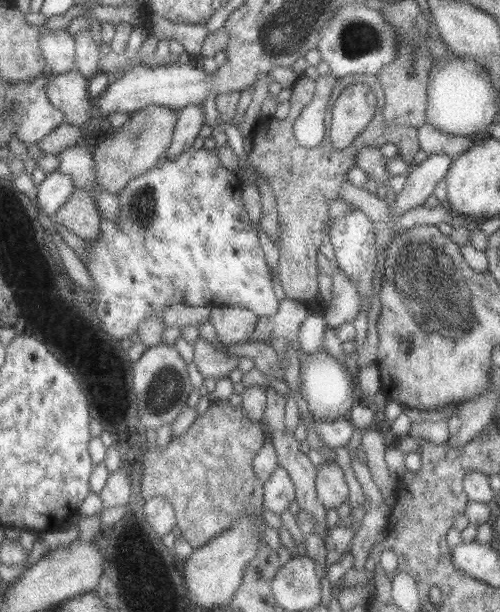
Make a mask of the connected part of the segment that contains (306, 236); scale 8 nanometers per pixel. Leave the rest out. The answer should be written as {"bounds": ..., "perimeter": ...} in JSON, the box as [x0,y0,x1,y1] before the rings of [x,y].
{"bounds":[246,74,419,303],"perimeter":[[[349,74],[338,77],[335,84],[335,95],[338,95],[346,86],[357,83],[367,85],[373,91],[378,110],[373,119],[369,121],[369,125],[343,149],[337,149],[331,144],[327,126],[324,128],[324,136],[319,144],[311,148],[299,146],[291,135],[291,126],[295,118],[299,116],[314,93],[314,80],[306,76],[297,78],[287,92],[289,94],[286,96],[289,102],[287,117],[284,120],[271,117],[271,120],[259,122],[253,134],[249,136],[252,139],[252,145],[249,155],[246,156],[246,162],[271,188],[275,199],[279,238],[281,239],[281,243],[276,246],[279,251],[277,273],[285,299],[304,303],[307,300],[318,298],[316,280],[319,268],[316,256],[322,241],[326,241],[325,230],[330,224],[327,209],[329,202],[338,198],[341,185],[348,182],[348,170],[355,166],[357,153],[364,146],[378,149],[382,144],[396,142],[400,144],[402,160],[409,164],[413,163],[415,152],[419,152],[416,128],[383,124],[380,109],[384,104],[384,94],[375,75]]]}

